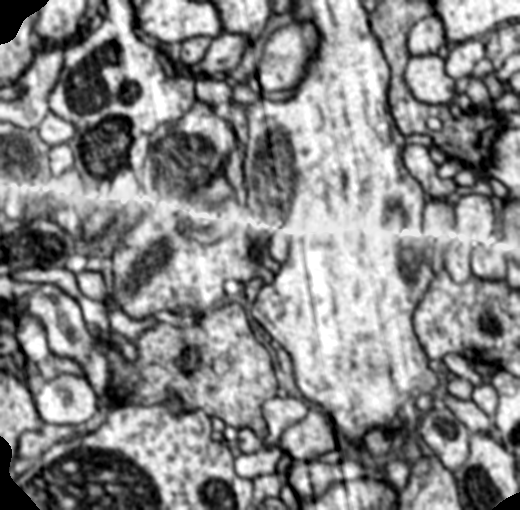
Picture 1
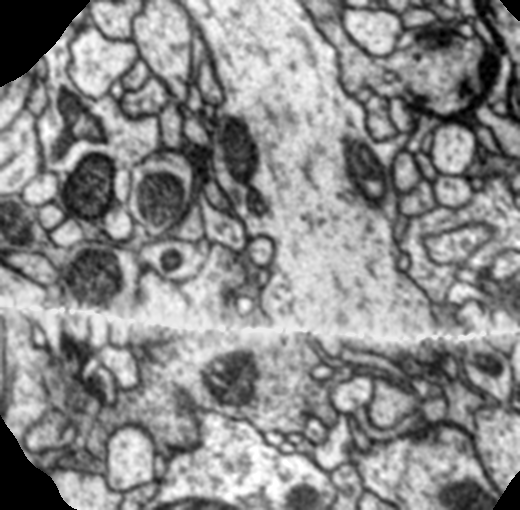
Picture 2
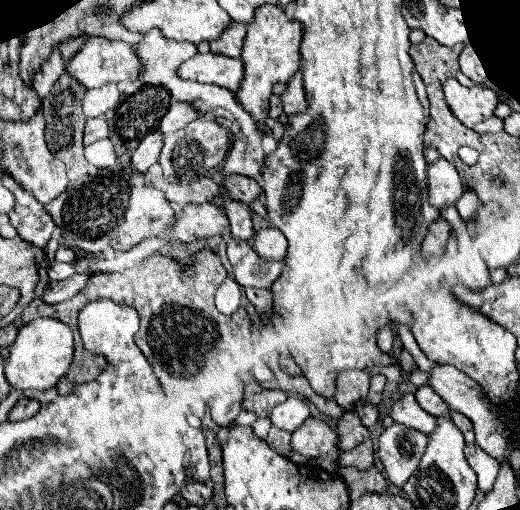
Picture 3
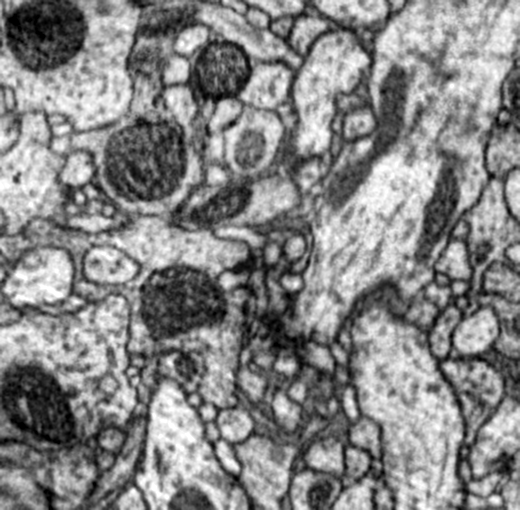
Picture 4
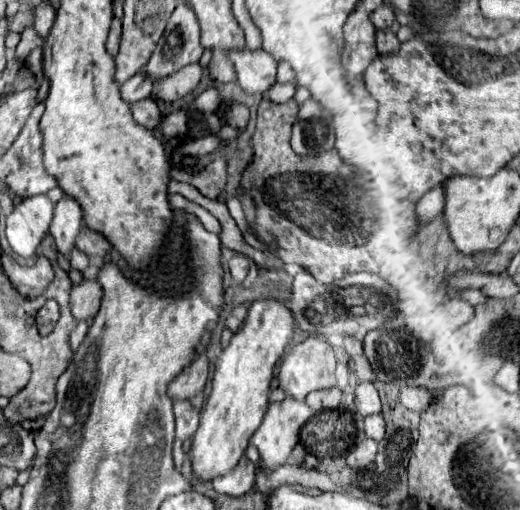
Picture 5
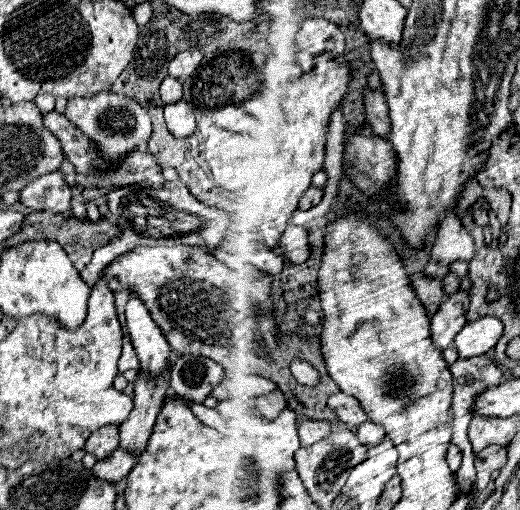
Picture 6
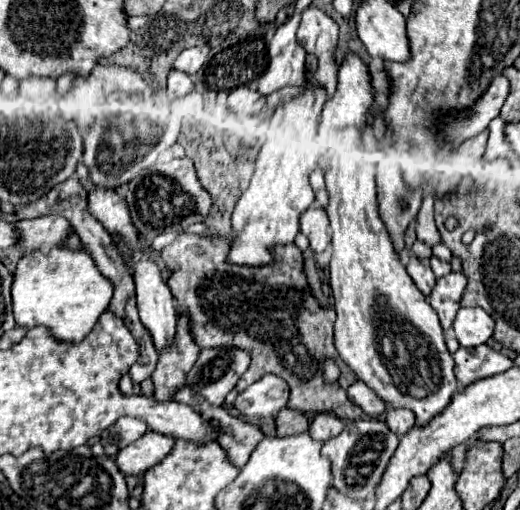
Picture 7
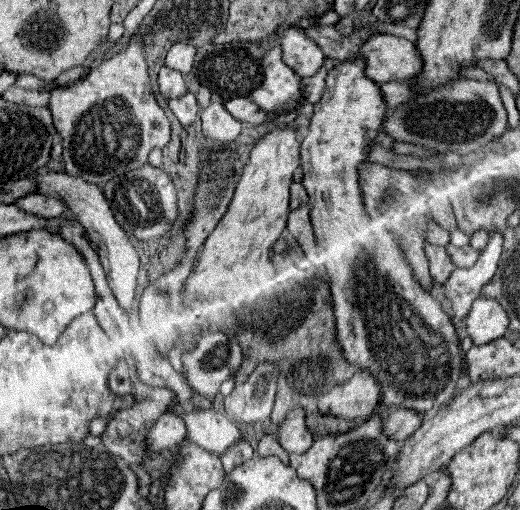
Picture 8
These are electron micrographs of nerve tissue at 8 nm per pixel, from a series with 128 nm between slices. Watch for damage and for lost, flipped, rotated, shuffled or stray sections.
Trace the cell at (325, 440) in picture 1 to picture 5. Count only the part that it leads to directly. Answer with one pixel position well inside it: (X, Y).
(217, 27)

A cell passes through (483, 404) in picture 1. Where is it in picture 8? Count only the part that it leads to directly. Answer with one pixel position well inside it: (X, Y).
(413, 497)

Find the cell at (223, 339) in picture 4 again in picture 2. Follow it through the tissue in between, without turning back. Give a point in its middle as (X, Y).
(253, 369)

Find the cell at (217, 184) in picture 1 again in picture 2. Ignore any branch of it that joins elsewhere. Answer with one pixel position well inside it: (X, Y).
(192, 227)

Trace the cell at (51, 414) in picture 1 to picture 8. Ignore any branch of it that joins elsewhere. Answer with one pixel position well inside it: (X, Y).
(40, 280)

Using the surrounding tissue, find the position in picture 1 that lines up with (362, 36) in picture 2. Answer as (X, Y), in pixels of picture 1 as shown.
(425, 77)

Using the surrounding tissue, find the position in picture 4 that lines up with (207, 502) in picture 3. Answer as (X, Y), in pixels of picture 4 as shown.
(118, 462)

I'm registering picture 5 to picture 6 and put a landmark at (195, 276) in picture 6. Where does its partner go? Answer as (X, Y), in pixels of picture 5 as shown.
(329, 243)

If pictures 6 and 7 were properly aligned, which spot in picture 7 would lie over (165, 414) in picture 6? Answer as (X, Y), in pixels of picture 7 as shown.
(174, 420)

